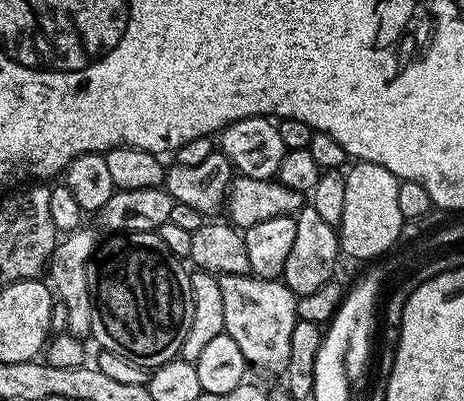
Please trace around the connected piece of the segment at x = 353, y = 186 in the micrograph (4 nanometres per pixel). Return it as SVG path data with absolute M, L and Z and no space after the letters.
M354 162L344 172L347 194L343 201L343 217L336 228L339 247L353 259L373 259L393 247L407 220L399 213L399 180L383 165Z

